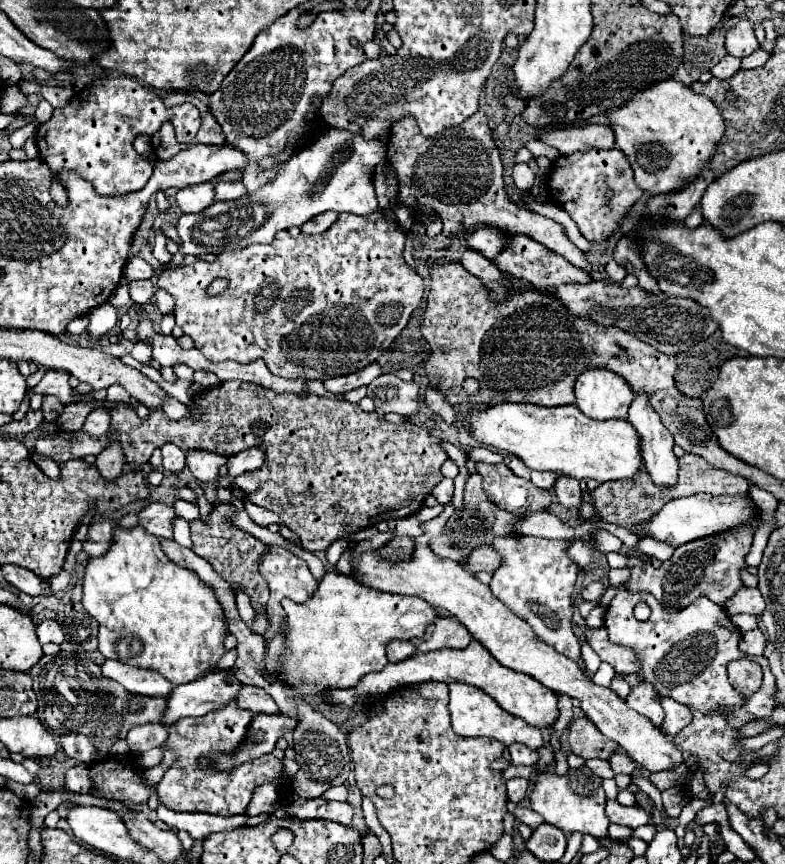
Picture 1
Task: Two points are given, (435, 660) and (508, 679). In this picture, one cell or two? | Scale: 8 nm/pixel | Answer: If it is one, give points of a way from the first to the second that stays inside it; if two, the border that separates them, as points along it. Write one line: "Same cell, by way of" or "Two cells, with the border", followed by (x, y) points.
Same cell, by way of (466, 675), (482, 679)

